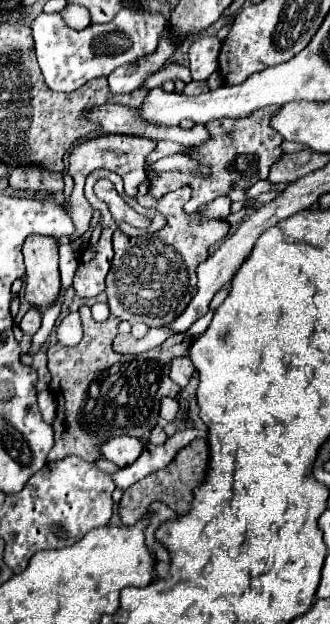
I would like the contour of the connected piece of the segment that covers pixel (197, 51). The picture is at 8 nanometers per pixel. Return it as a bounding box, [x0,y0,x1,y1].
[189,35,221,81]

